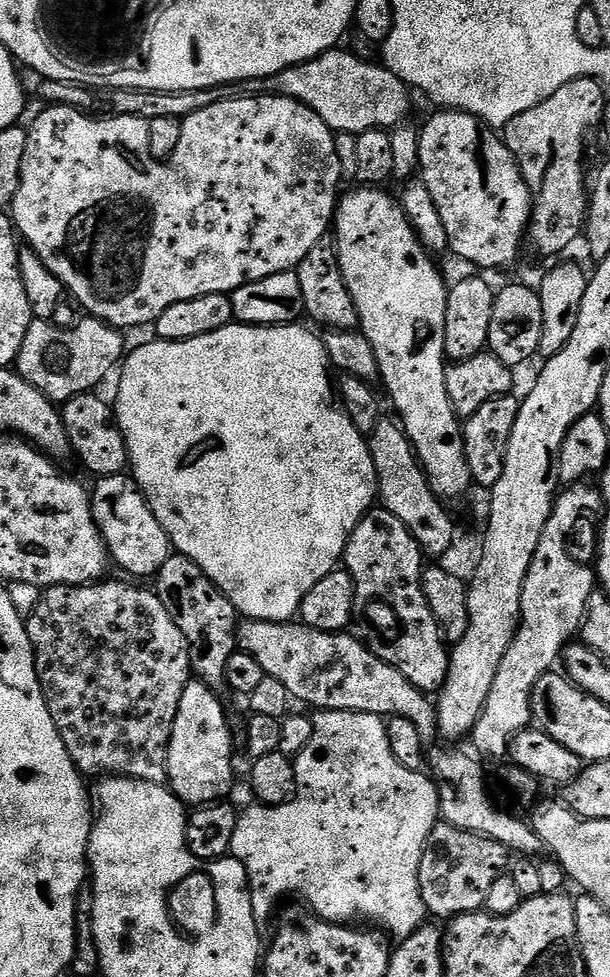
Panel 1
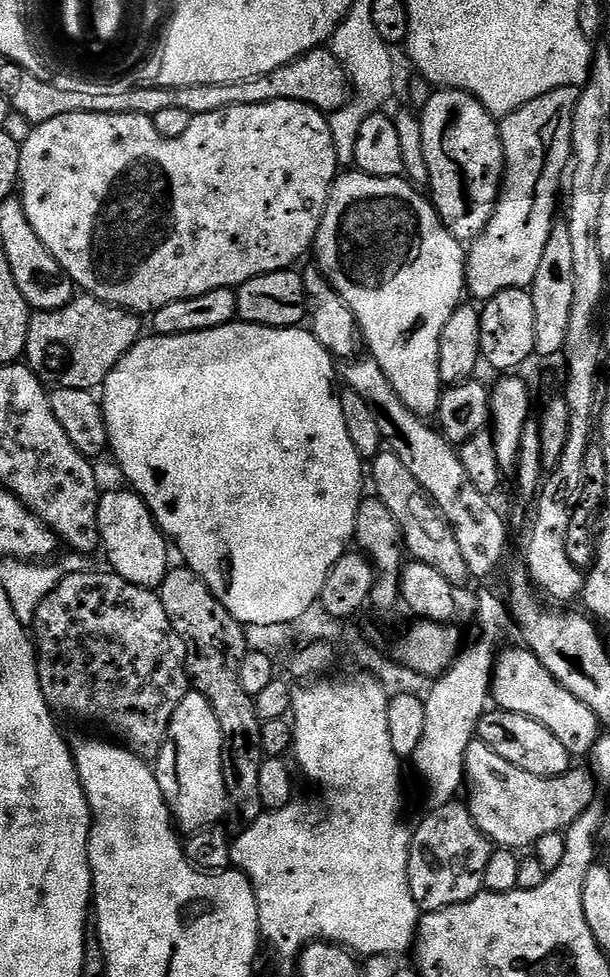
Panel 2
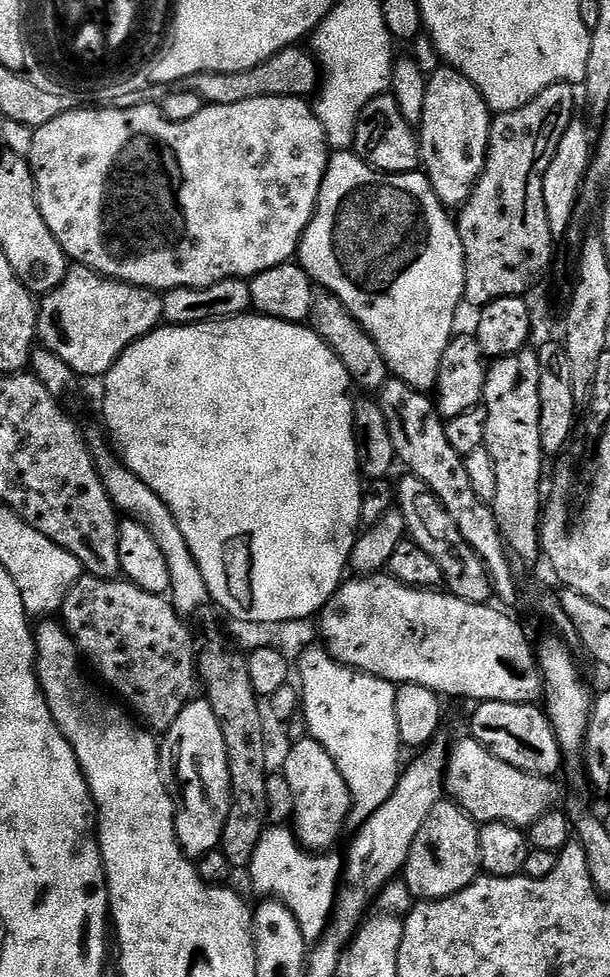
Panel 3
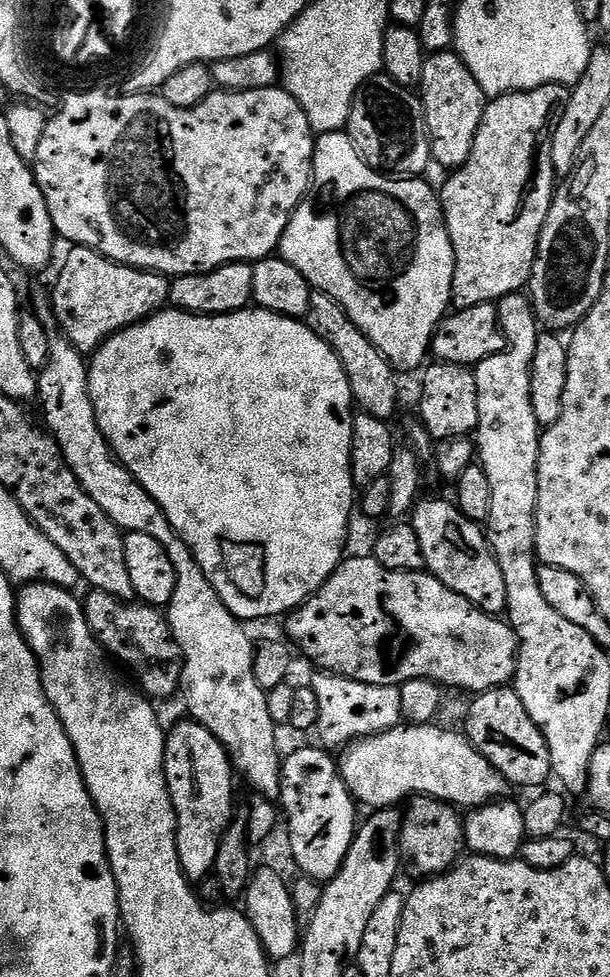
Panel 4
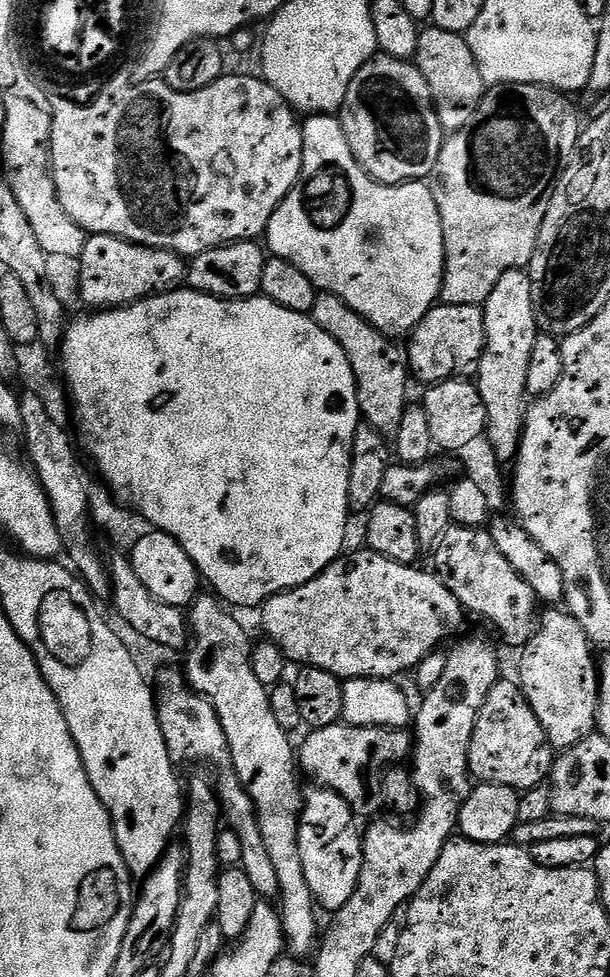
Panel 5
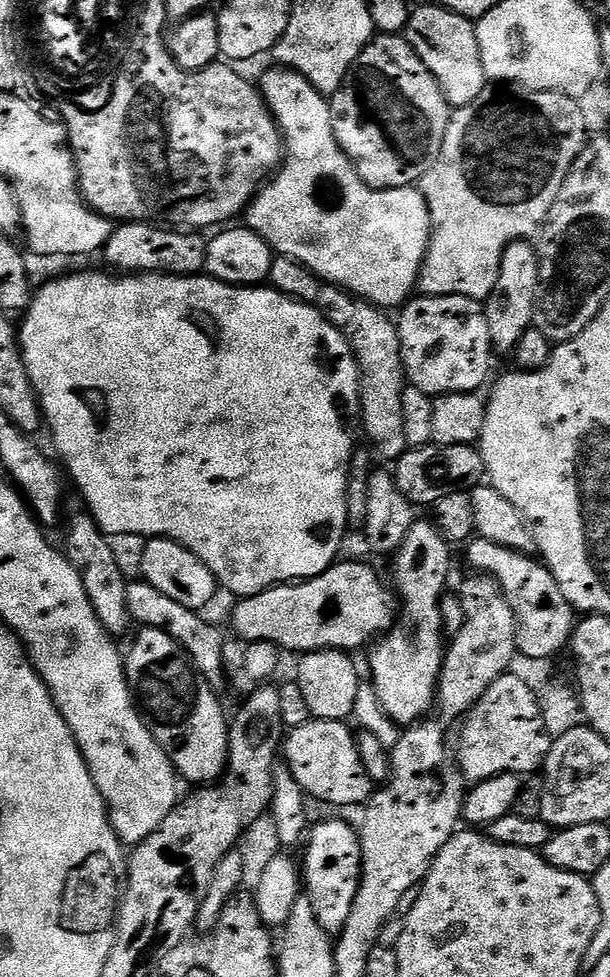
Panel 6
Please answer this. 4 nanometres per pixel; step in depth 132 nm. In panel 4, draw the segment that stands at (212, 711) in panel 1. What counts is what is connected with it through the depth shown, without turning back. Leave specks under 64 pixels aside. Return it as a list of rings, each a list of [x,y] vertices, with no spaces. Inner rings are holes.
[[[184,718],[167,733],[164,742],[164,777],[176,811],[178,862],[189,881],[199,882],[213,875],[218,846],[234,819],[232,812],[234,765],[227,750],[197,720]]]

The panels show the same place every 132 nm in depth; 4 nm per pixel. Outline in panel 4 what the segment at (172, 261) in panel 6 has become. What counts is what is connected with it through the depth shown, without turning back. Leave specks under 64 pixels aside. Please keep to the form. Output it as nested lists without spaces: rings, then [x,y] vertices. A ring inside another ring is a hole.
[[[72,246],[60,268],[60,277],[50,291],[52,312],[64,337],[78,351],[91,354],[114,334],[147,316],[161,311],[169,303],[169,277],[145,268],[119,264],[93,248]]]

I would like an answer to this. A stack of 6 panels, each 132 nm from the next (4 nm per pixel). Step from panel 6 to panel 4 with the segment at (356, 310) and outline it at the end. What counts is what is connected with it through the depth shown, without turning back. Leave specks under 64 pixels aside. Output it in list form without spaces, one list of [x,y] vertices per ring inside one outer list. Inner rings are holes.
[[[313,291],[306,323],[309,330],[318,334],[322,342],[326,342],[336,351],[336,356],[346,370],[355,407],[379,420],[391,421],[396,407],[400,404],[397,369],[373,346],[370,338],[366,338],[366,334],[362,334],[362,330],[358,330],[358,326],[350,322],[346,310],[342,310],[342,306],[338,306],[338,302],[334,302],[334,298],[330,298],[324,292]]]

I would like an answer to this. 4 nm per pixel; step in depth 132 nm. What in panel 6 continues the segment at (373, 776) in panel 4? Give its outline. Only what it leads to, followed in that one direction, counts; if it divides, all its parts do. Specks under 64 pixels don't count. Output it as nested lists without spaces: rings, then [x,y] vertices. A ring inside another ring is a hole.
[[[310,719],[287,733],[282,756],[288,759],[287,771],[292,773],[305,797],[333,803],[334,806],[367,805],[374,785],[356,745],[356,736],[347,726],[343,720]]]

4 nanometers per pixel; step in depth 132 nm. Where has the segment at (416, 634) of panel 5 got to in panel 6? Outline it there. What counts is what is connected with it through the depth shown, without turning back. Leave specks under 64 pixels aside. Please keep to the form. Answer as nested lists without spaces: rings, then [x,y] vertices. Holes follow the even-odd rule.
[[[356,560],[337,562],[313,580],[289,582],[268,588],[256,596],[245,596],[232,612],[232,628],[244,642],[274,642],[285,653],[342,651],[355,653],[355,648],[367,649],[381,634],[396,623],[398,597],[391,587],[384,588],[380,576],[368,564]]]

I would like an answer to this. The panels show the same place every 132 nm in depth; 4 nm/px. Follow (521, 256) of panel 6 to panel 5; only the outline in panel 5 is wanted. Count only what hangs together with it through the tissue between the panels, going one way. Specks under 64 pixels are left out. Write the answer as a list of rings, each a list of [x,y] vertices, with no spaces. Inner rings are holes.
[[[506,270],[498,278],[498,286],[482,305],[484,309],[484,353],[476,368],[474,383],[486,402],[486,433],[494,454],[501,462],[512,462],[520,451],[520,436],[524,432],[526,401],[529,399],[526,374],[530,368],[530,353],[538,335],[534,314],[534,294],[527,271]]]

